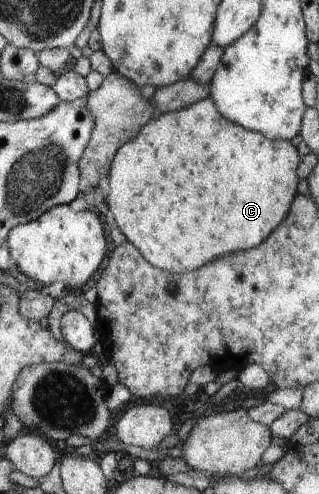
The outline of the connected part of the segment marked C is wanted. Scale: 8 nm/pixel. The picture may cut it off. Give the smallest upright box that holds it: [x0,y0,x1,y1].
[104,97,301,274]

